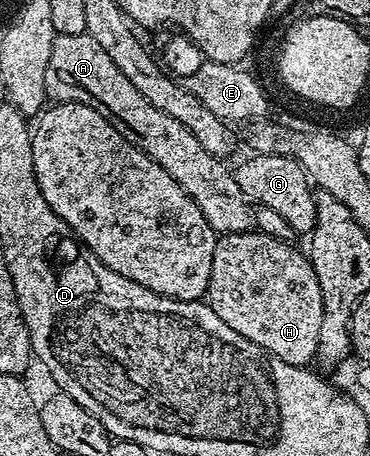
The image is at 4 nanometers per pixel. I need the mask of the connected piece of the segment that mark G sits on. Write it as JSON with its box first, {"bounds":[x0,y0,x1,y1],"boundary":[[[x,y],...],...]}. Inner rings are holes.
{"bounds":[235,153,317,234],"boundary":[[[271,153],[249,155],[249,158],[247,158],[241,166],[236,166],[235,172],[243,195],[248,197],[250,202],[262,205],[263,207],[271,207],[275,211],[279,211],[279,216],[287,219],[287,223],[292,227],[294,234],[312,234],[313,228],[317,225],[317,198],[315,196],[315,189],[310,182],[309,175],[306,173],[305,168],[294,158],[275,157]]]}

